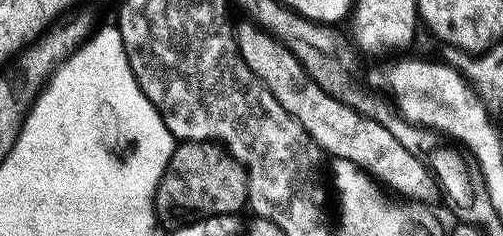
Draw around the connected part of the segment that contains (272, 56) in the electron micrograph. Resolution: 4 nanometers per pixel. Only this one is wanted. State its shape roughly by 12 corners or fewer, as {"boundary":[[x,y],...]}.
{"boundary":[[257,24],[235,34],[247,69],[326,156],[433,205],[439,183],[392,136],[324,91]]}

